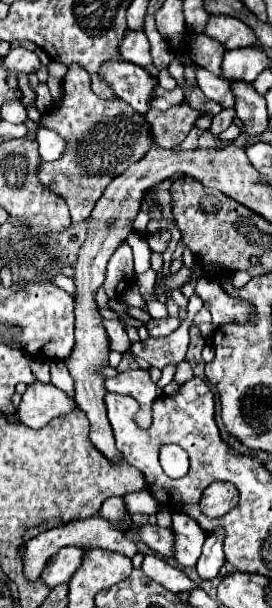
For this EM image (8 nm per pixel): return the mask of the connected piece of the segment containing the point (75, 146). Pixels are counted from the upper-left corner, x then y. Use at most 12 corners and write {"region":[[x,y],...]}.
{"region":[[71,64],[59,106],[27,120],[65,138],[39,180],[85,220],[153,148],[149,122]]}

